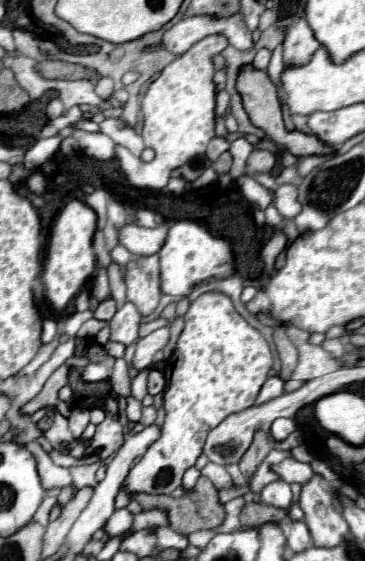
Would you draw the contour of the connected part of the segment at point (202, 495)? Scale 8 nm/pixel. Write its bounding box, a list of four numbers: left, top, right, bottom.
[135,476,225,536]

